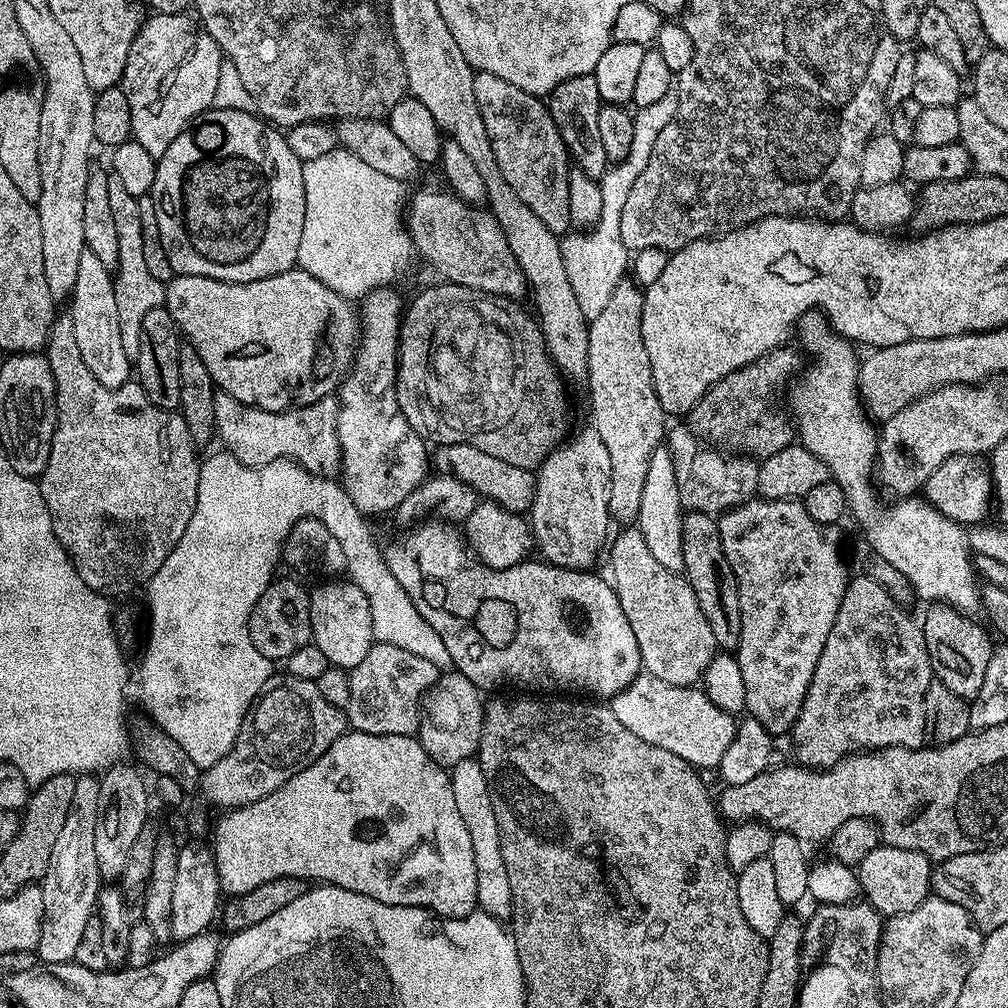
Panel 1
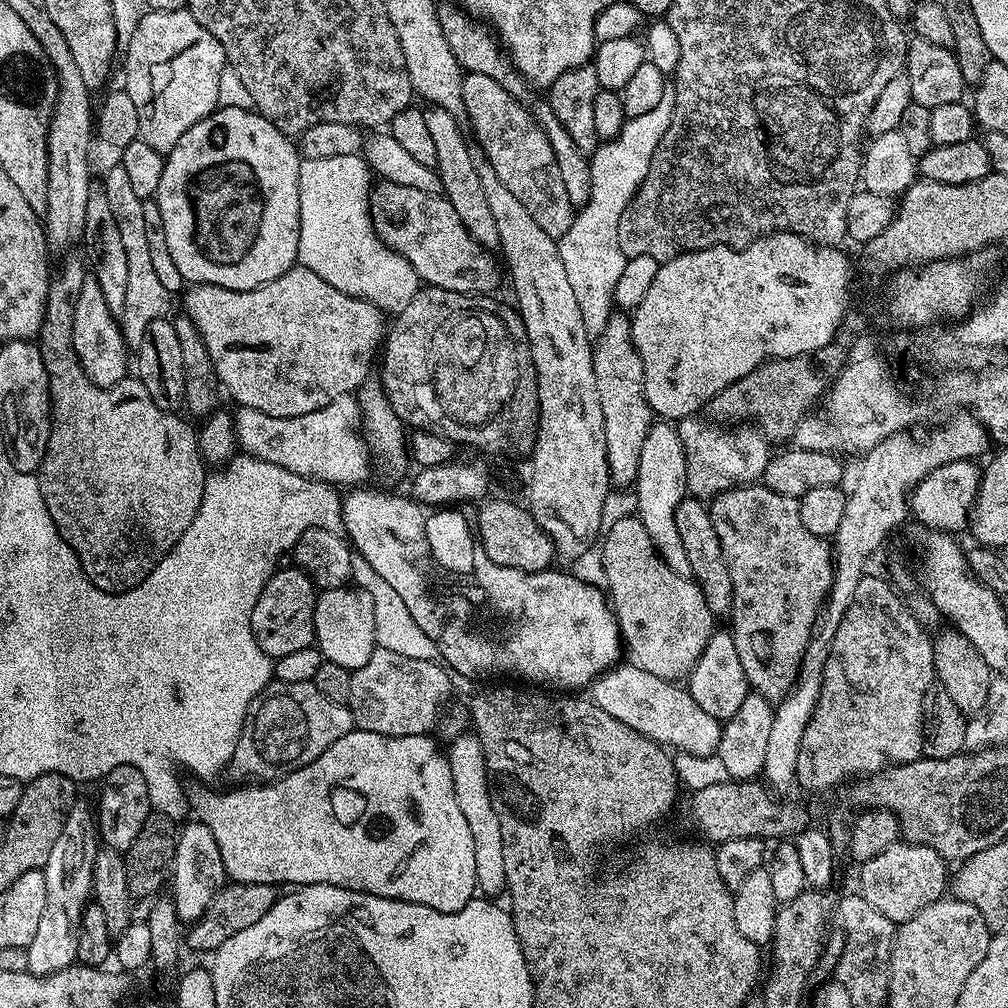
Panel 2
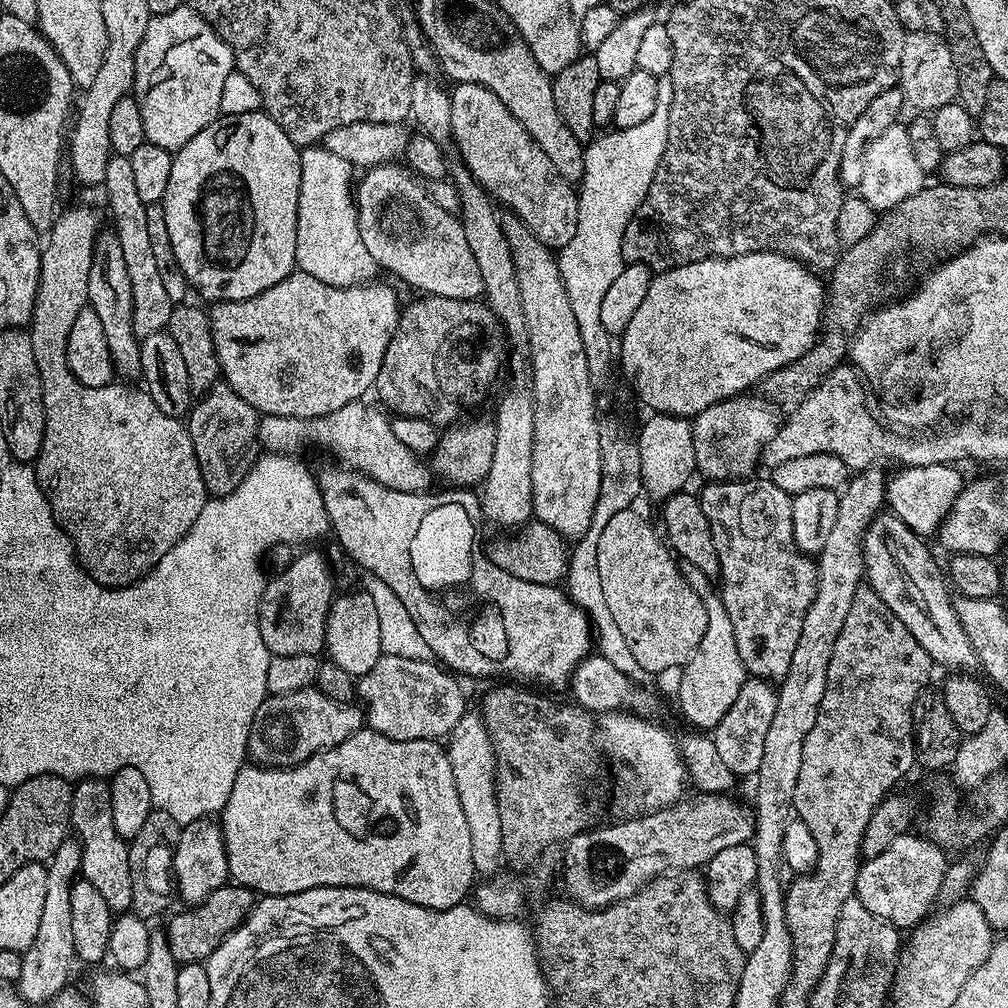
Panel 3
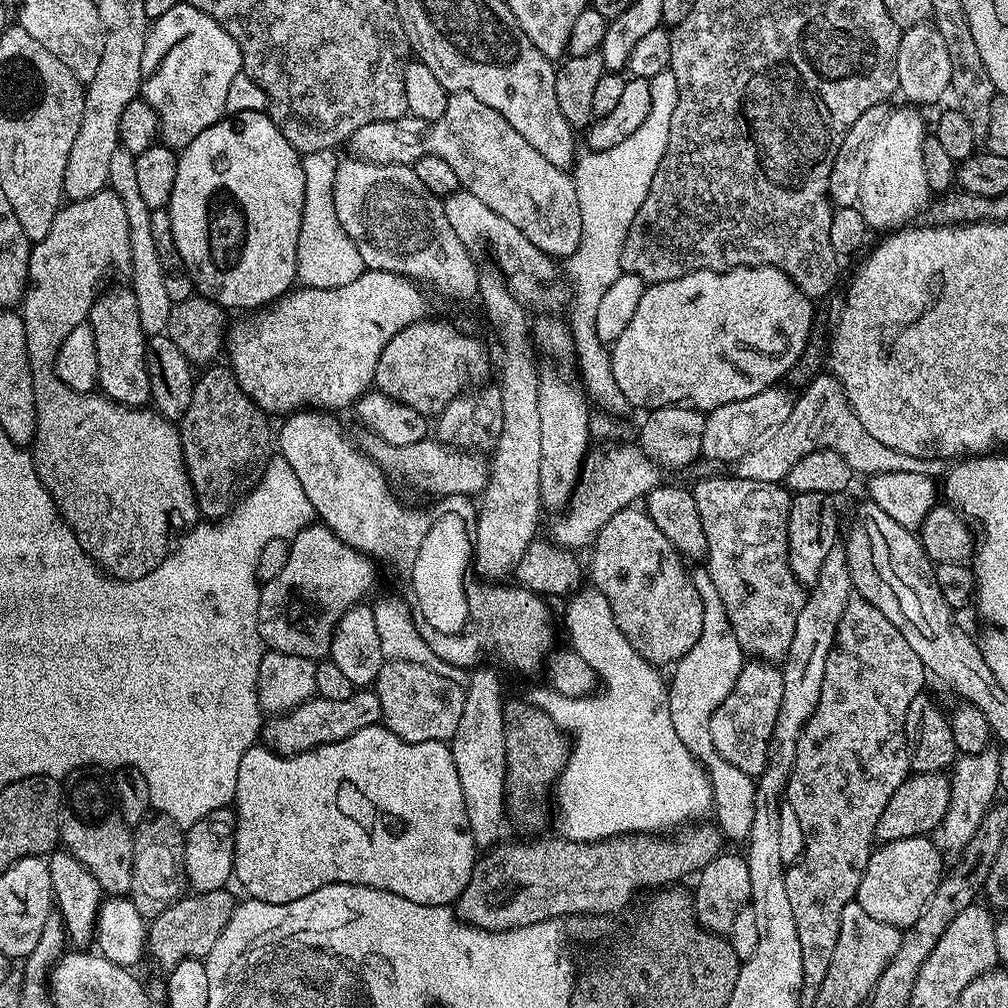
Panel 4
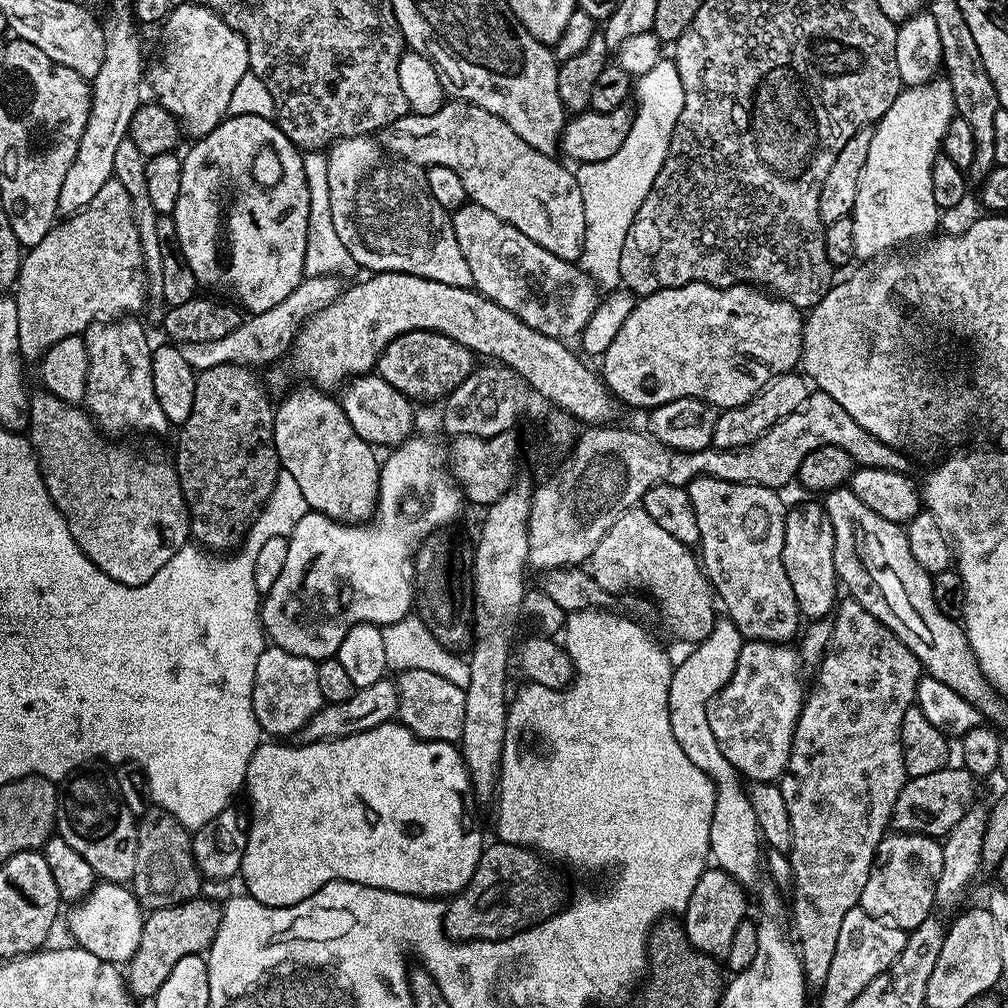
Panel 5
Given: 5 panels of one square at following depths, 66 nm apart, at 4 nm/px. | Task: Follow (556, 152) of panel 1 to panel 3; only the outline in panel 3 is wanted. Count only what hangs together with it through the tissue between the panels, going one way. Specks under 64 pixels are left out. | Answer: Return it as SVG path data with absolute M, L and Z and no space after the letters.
M474 82L456 84L450 95L450 140L451 143L456 143L461 156L459 159L464 167L470 170L470 174L497 205L505 204L507 211L517 216L547 248L564 248L566 242L574 238L574 230L578 230L577 189L564 180L558 170L554 170L554 162L550 162L550 158L542 154L542 146L538 146L534 138L530 138L526 126L522 126L522 122L518 122L518 118L514 118L514 114L510 114L506 106L502 106L502 100L490 90L486 90L486 86L478 86Z

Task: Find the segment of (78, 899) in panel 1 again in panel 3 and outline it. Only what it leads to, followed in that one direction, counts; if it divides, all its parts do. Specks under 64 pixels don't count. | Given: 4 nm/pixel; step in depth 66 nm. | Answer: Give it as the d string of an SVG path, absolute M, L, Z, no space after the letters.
M65 838L62 846L47 861L48 881L46 882L46 903L42 905L42 923L34 942L26 949L21 958L22 970L18 981L18 991L29 1005L42 1006L69 983L68 975L72 964L77 963L74 950L74 933L70 926L70 890L81 875L80 841Z

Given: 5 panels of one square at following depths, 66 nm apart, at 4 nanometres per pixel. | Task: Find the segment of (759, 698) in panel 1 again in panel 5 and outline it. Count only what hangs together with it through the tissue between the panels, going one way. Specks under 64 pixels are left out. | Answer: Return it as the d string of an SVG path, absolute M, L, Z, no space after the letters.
M709 476L694 478L686 487L690 502L694 502L694 515L698 518L698 556L702 561L704 574L711 582L712 591L726 616L732 620L745 641L791 641L791 636L795 637L801 627L802 617L798 602L794 598L794 590L790 587L790 578L786 578L786 566L782 566L786 511L786 503L784 504L783 498L780 497L783 495L775 488L757 484L731 484Z

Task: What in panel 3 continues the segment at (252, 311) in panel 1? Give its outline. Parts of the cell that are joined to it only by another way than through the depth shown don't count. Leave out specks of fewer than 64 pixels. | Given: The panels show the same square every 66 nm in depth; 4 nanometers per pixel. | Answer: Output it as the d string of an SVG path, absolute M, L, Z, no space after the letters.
M294 270L282 282L254 298L213 303L212 337L223 383L230 385L234 394L260 416L309 420L330 414L338 406L346 406L346 402L364 400L367 392L373 391L378 370L382 370L386 346L394 338L402 311L395 290L388 284L376 283L339 288Z

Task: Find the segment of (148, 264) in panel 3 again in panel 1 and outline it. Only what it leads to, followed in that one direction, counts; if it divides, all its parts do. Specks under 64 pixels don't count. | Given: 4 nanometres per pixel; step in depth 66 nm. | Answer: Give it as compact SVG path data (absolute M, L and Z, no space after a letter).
M109 175L110 210L114 210L114 223L118 229L118 262L114 269L114 303L118 306L118 330L122 334L122 347L126 349L128 359L138 358L140 339L142 338L142 318L150 314L152 308L159 308L164 302L165 281L154 278L146 267L146 258L142 251L142 222L138 218L137 196L129 194L118 182L118 178Z

